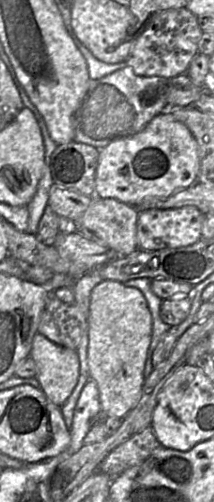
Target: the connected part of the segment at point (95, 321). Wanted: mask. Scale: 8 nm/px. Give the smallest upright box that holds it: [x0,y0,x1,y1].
[88,280,152,419]

